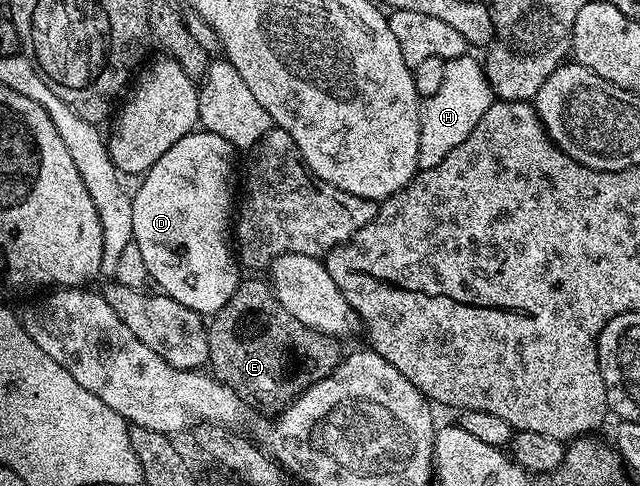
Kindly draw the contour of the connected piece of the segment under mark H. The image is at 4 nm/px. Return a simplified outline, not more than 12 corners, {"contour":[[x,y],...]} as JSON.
{"contour":[[482,61],[447,62],[419,108],[419,168],[441,164],[493,101]]}

